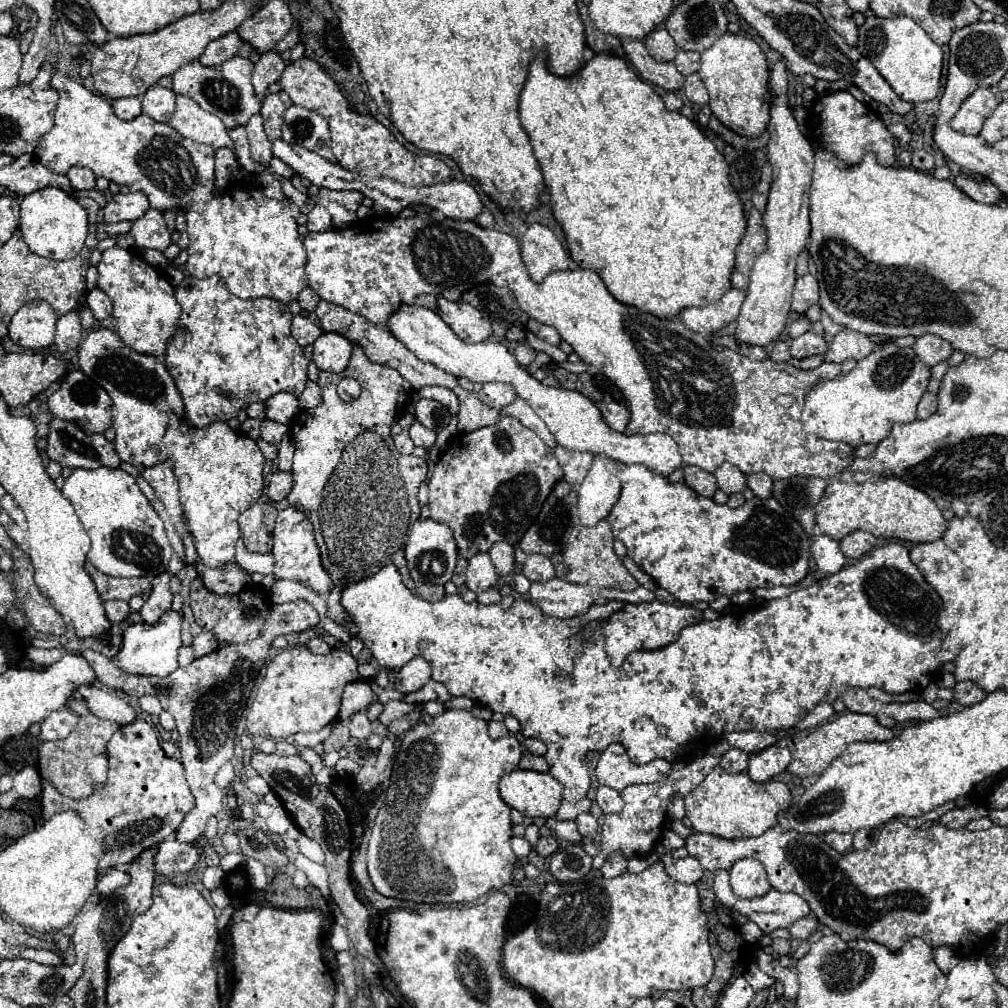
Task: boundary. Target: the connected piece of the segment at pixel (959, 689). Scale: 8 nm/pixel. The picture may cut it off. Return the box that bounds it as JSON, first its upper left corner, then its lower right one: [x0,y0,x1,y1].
[954,680,986,706]

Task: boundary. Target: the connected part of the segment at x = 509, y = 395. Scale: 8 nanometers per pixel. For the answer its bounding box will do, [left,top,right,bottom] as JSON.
[480,382,516,408]

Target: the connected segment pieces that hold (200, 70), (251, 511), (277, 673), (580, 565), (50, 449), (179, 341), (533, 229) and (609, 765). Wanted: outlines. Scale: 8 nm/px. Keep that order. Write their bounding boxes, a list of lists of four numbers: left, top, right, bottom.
[[172,56,260,132],[238,502,278,554],[246,644,360,740],[520,478,638,590],[46,418,122,468],[164,274,308,428],[522,224,570,282],[596,744,670,790]]

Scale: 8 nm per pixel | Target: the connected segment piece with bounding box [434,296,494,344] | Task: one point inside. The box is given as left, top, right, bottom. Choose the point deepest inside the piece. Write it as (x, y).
(467, 322)

